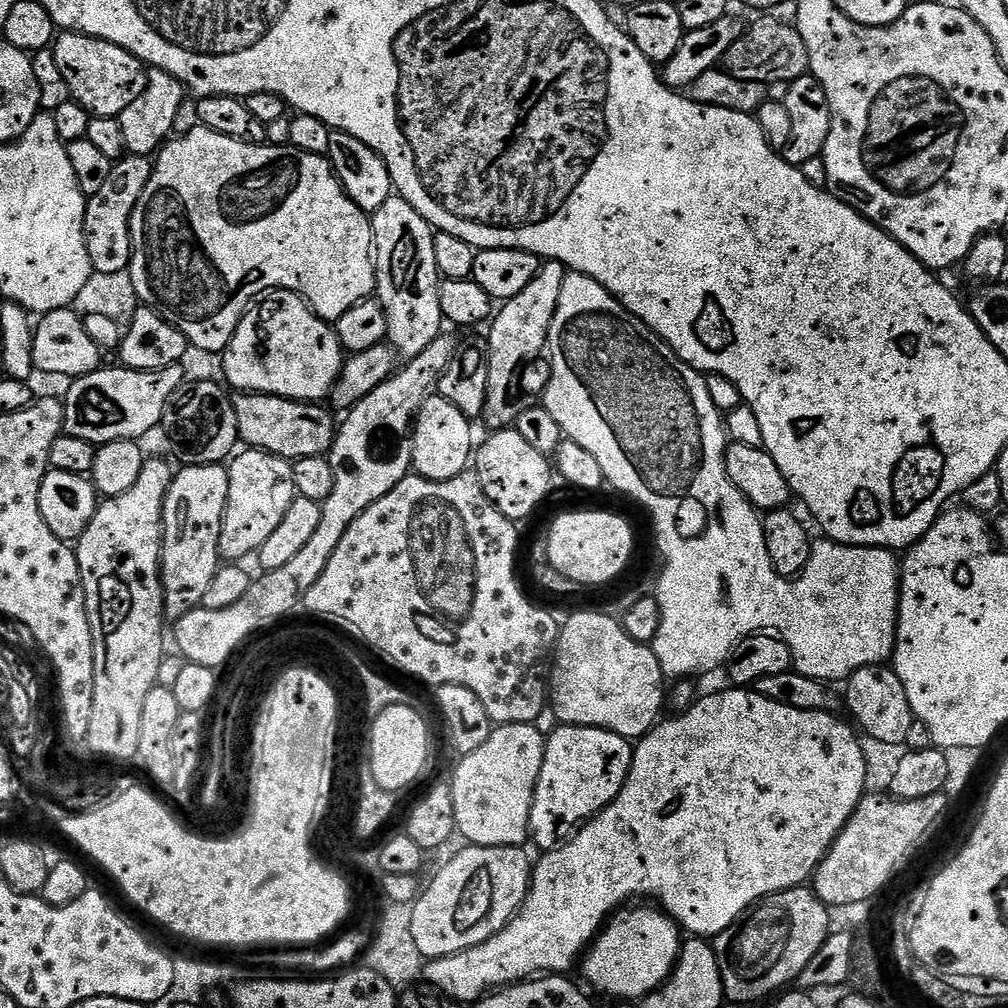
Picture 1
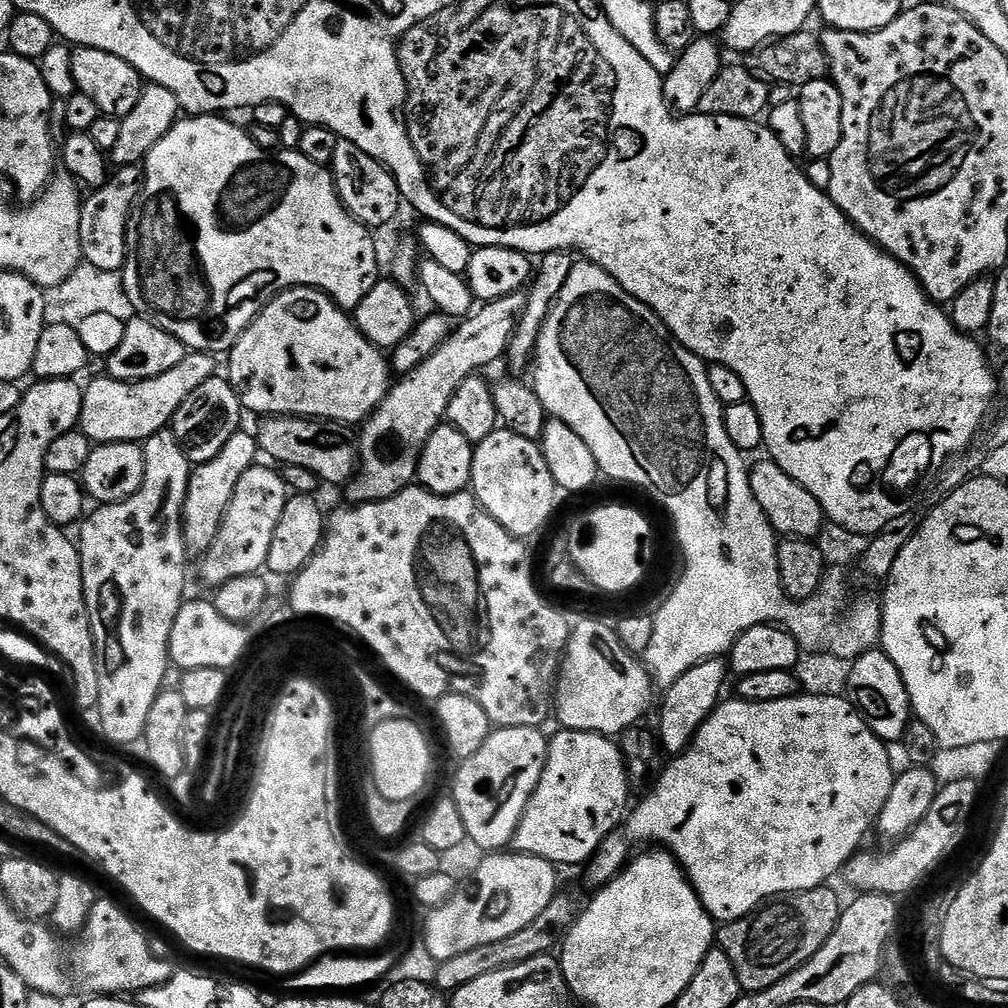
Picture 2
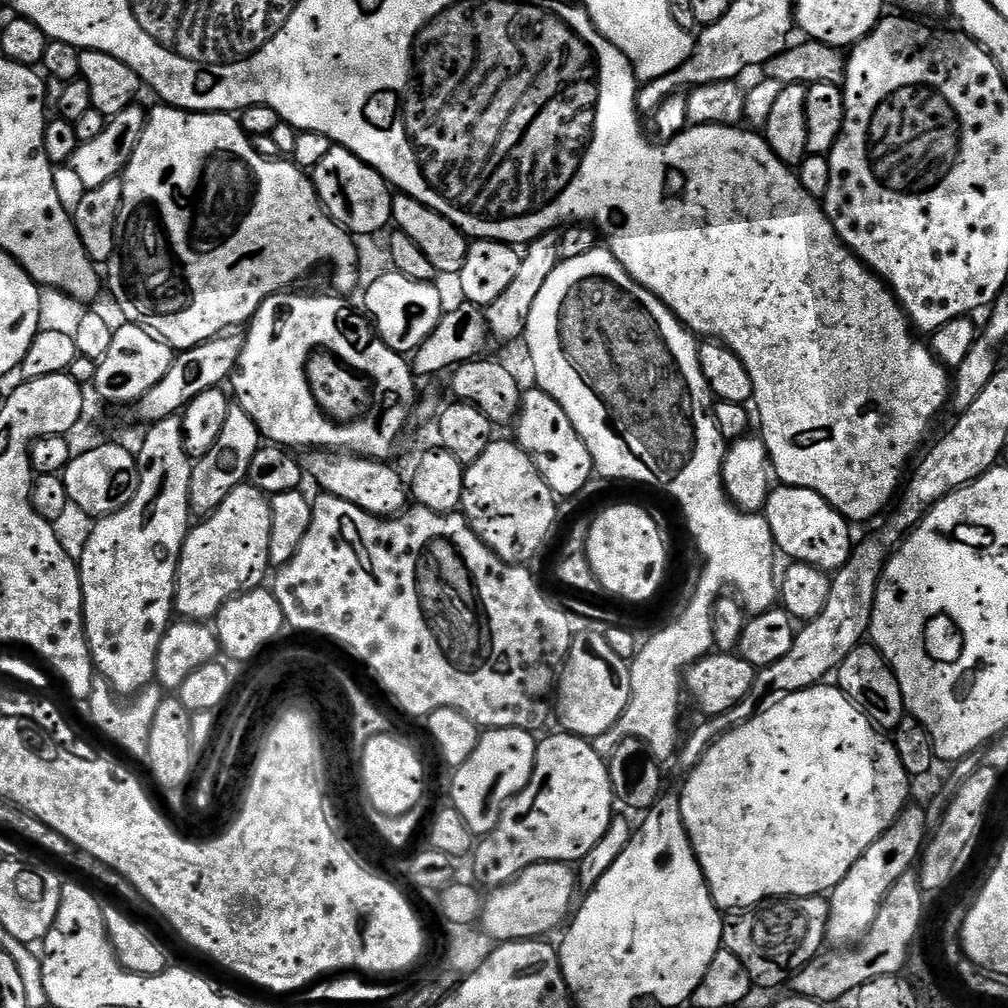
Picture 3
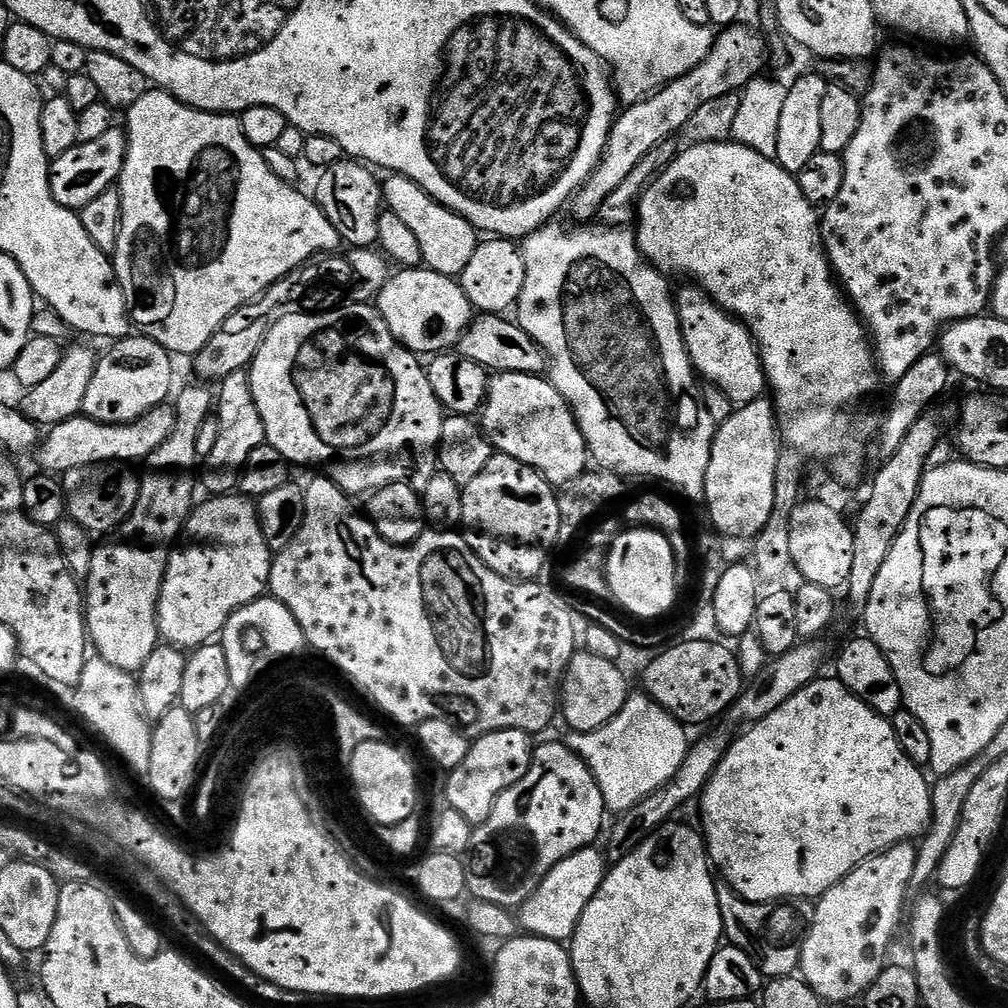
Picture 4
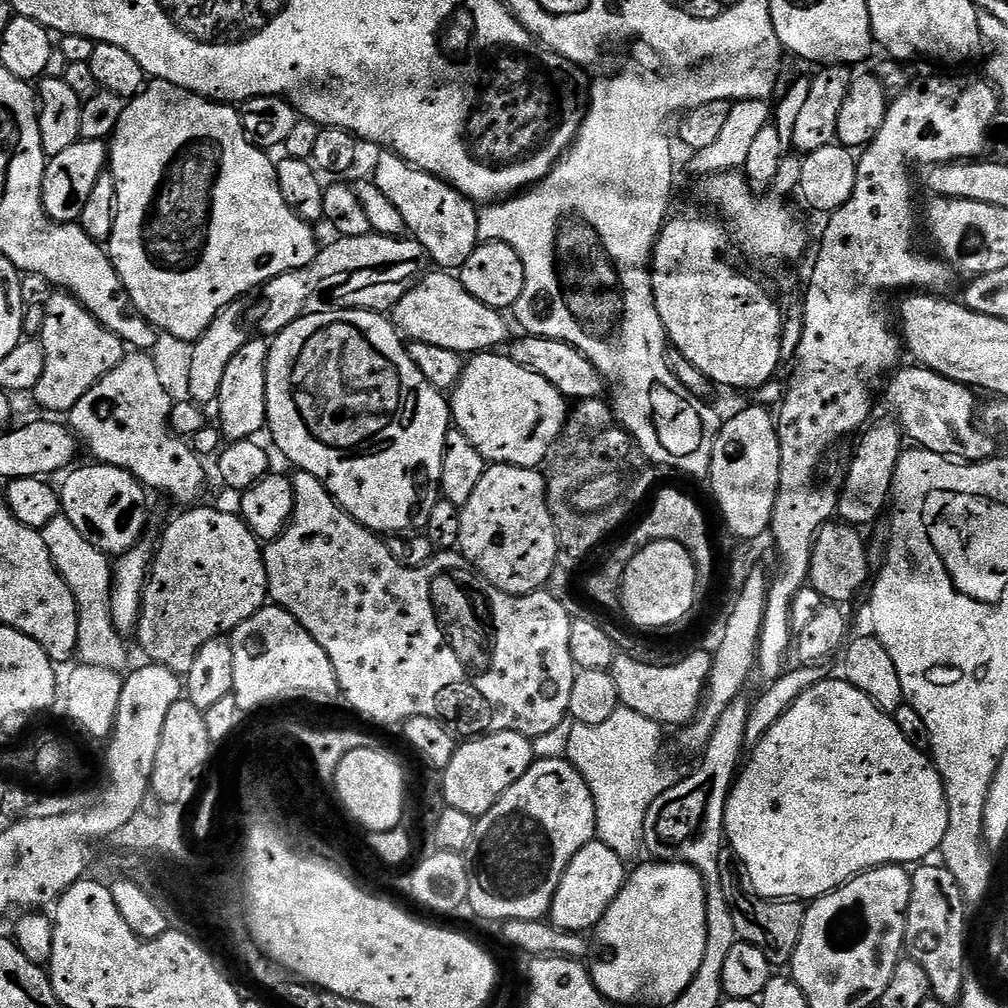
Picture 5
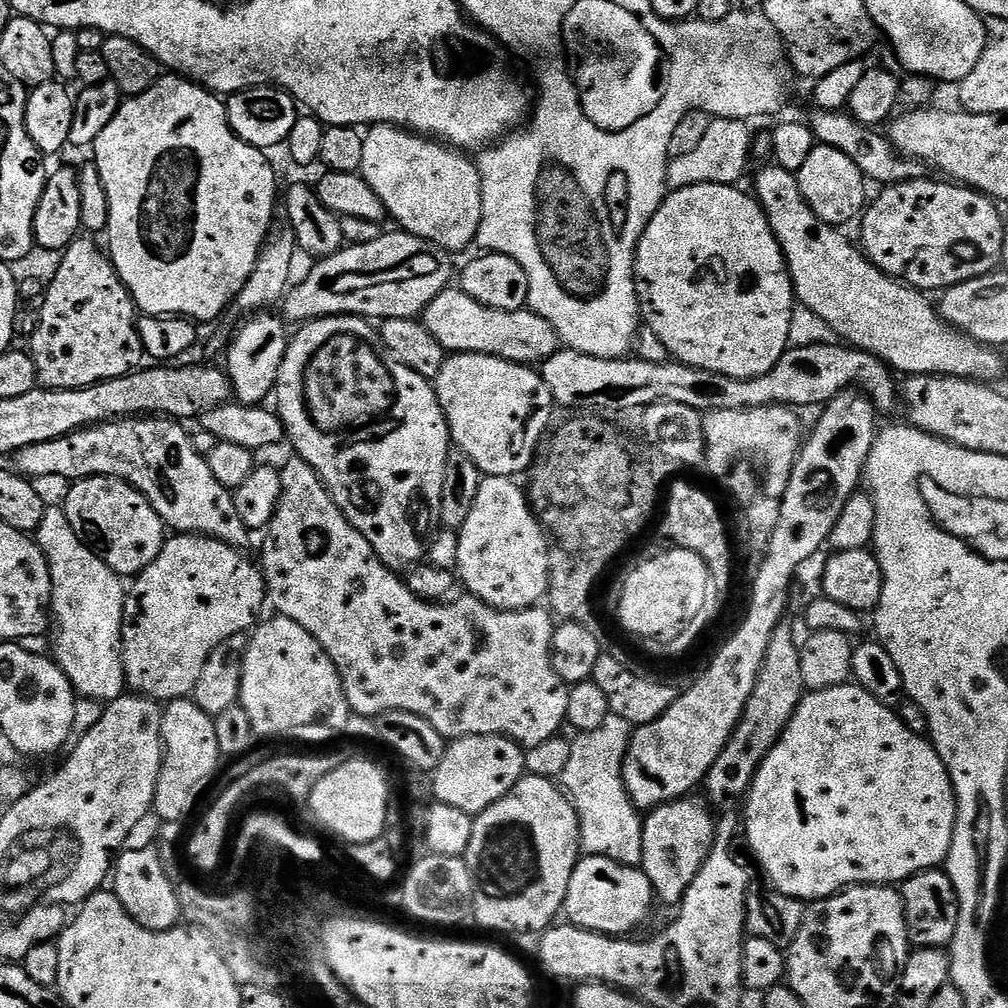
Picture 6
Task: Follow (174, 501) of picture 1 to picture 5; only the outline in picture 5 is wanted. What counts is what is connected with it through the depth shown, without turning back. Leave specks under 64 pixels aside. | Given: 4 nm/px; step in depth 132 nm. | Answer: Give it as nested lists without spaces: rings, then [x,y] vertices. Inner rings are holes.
[[[264,338],[253,339],[242,346],[234,358],[230,358],[230,366],[226,366],[226,374],[222,378],[222,390],[218,390],[216,404],[220,408],[218,427],[229,441],[250,440],[259,437],[268,423],[266,414],[266,362],[268,361],[269,341]]]

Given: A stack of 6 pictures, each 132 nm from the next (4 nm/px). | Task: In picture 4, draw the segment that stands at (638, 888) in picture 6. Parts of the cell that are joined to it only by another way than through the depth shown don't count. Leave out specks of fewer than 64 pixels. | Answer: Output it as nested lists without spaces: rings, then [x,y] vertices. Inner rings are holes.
[[[599,847],[583,848],[567,856],[554,870],[542,878],[538,890],[530,894],[526,903],[518,909],[518,924],[527,935],[541,936],[547,940],[571,941],[574,930],[582,918],[582,910],[590,906],[590,898],[598,894],[604,881],[606,856]]]

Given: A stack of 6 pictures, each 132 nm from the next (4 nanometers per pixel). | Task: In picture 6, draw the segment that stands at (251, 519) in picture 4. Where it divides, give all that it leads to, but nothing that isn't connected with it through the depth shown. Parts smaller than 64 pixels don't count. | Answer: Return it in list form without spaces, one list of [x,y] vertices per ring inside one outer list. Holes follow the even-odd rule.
[[[172,534],[165,539],[162,550],[158,554],[158,558],[154,558],[154,562],[150,562],[150,566],[146,566],[146,570],[142,570],[139,576],[131,581],[130,587],[127,589],[124,598],[123,645],[124,678],[127,687],[131,689],[133,693],[149,696],[151,700],[157,702],[171,702],[191,697],[192,691],[198,686],[198,678],[202,674],[202,666],[206,666],[206,658],[210,658],[212,651],[222,642],[226,642],[226,638],[230,638],[239,632],[247,633],[249,629],[257,623],[258,617],[256,617],[256,615],[263,610],[264,604],[266,608],[266,585],[264,582],[264,574],[257,565],[255,568],[244,555],[245,553],[241,551],[241,549],[232,548],[230,545],[225,544],[224,541],[216,540],[213,536]]]

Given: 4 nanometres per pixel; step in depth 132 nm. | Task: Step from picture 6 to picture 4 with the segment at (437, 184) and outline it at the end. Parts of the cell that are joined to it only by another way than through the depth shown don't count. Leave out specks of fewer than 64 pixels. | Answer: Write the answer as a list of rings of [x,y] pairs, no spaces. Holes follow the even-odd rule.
[[[392,174],[387,179],[382,184],[383,203],[387,211],[398,214],[402,223],[418,237],[424,264],[438,274],[459,278],[466,270],[470,258],[474,258],[478,229],[454,210],[439,204],[433,196],[426,194],[426,190],[422,190],[422,186],[410,182],[410,178]]]

